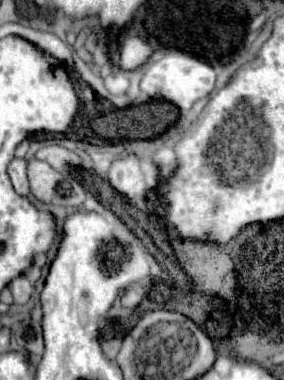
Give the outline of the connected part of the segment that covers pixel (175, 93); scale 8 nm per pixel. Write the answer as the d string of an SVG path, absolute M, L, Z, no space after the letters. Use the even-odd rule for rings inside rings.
M173 51L171 55L159 59L145 71L145 75L141 79L141 89L143 89L143 93L149 95L149 99L167 99L167 101L175 103L179 109L189 109L193 103L197 103L199 99L205 99L213 93L215 79L217 79L217 75L211 65L207 65L205 61L195 59L187 53Z

